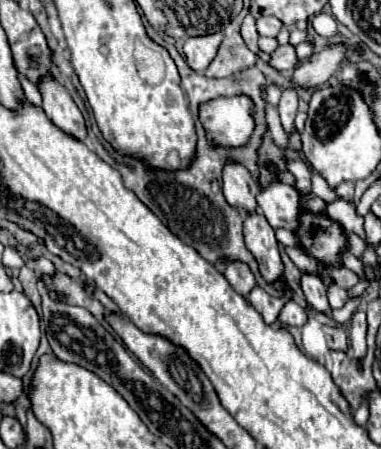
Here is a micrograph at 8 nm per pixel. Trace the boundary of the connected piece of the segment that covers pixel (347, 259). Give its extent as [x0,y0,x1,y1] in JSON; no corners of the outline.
[341,251,364,279]

